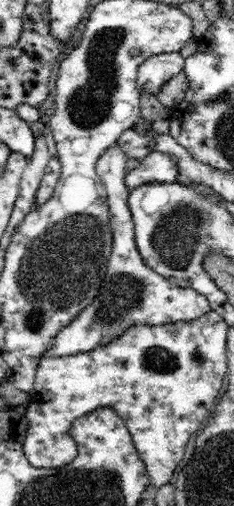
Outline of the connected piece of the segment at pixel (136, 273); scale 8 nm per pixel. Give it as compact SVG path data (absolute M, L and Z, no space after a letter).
M111 144L106 148L101 157L98 158L96 171L100 181L104 185L107 193L107 204L110 214L110 227L112 230L112 251L103 278L103 284L93 302L86 306L73 321L70 322L53 340L53 345L50 346L47 352L42 354L42 358L47 358L49 355L73 355L79 354L80 351L89 351L93 347L99 346L101 342L106 343L123 331L127 330L133 323L175 323L187 322L191 319L199 318L200 315L205 314L210 310L210 304L207 298L196 290L182 289L181 287L174 286L169 282L168 278L159 274L157 271L151 270L143 263L143 256L141 251L138 250L137 242L135 242L134 233L134 219L129 207L129 194L130 191L125 186L125 175L127 168L127 155L119 145Z

